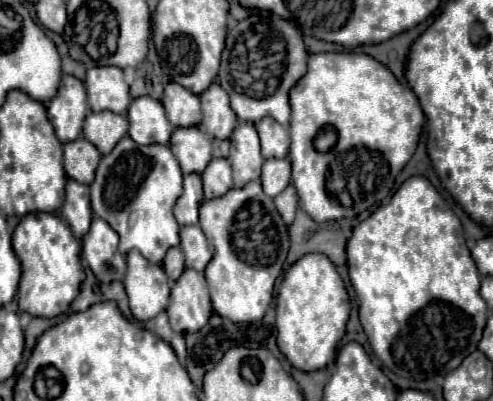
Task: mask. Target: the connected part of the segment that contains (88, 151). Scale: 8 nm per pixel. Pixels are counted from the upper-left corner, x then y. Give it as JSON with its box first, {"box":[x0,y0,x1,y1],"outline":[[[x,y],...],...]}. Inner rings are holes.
{"box":[63,137,101,185],"outline":[[[79,137],[77,141],[65,143],[63,149],[65,149],[65,173],[67,173],[67,177],[89,185],[95,177],[95,169],[97,169],[99,159],[101,159],[99,149],[93,143],[85,141],[85,137]]]}

